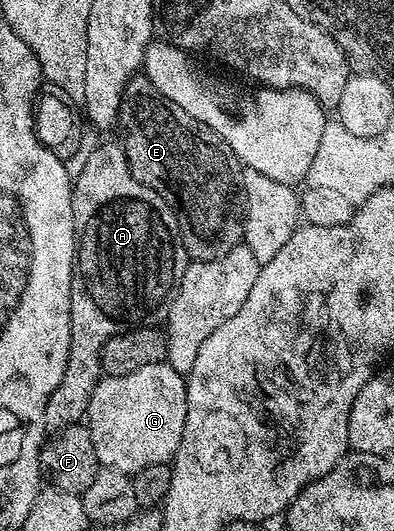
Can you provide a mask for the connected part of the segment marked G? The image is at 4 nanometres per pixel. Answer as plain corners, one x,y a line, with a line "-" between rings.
164,361
160,364
144,364
144,368
136,368
136,372
128,372
128,376
99,378
86,409
84,425
92,432
92,445
96,448
99,467
119,470
132,476
140,472
140,468
148,468
152,464
161,462
169,463
173,459
182,439
185,419
185,377
173,370
169,362

